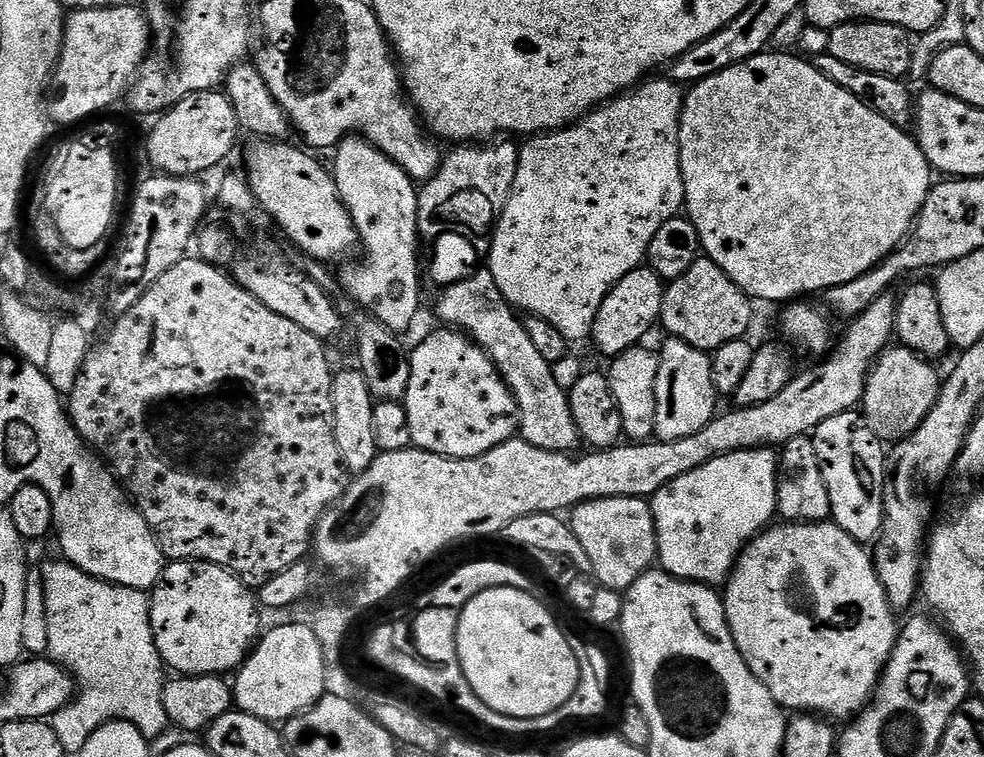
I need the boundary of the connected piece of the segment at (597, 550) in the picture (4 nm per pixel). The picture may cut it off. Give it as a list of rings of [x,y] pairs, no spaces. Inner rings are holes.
[[[598,498],[576,505],[570,512],[574,538],[582,542],[586,558],[592,563],[591,575],[602,588],[613,588],[623,593],[632,588],[644,576],[651,564],[657,563],[656,523],[652,505],[647,499]]]

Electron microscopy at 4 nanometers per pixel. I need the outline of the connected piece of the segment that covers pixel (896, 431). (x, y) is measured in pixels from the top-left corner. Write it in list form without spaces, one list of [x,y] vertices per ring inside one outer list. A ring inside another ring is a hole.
[[[894,344],[890,347],[886,348],[882,355],[875,361],[872,365],[871,370],[868,372],[867,376],[867,384],[864,387],[864,396],[861,400],[861,407],[862,407],[862,414],[867,421],[868,425],[870,426],[870,430],[872,430],[875,436],[883,441],[885,444],[897,444],[900,441],[904,440],[906,437],[909,436],[920,424],[922,421],[925,420],[926,414],[933,409],[935,402],[937,401],[938,394],[940,393],[940,386],[942,383],[942,376],[941,373],[937,373],[935,370],[936,366],[932,365],[927,359],[917,355],[916,352],[912,352],[909,348],[904,347],[900,344]]]

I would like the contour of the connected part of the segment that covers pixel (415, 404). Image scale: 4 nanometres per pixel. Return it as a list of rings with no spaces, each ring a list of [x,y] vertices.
[[[447,326],[437,329],[416,349],[411,349],[410,386],[402,403],[410,418],[410,434],[415,447],[421,448],[423,452],[449,456],[452,460],[469,460],[513,439],[520,426],[520,411],[500,371],[474,340],[469,340],[465,333]]]

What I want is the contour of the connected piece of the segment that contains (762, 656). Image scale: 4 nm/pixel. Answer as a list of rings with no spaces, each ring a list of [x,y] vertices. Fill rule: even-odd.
[[[780,522],[780,525],[778,524],[765,528],[740,551],[740,556],[736,559],[736,566],[722,588],[723,619],[730,626],[730,634],[738,646],[746,666],[750,666],[752,673],[760,679],[762,686],[766,686],[766,690],[770,690],[770,694],[779,702],[781,708],[785,710],[796,708],[792,710],[800,714],[819,714],[832,722],[837,722],[836,720],[851,721],[868,707],[868,702],[872,699],[872,694],[880,682],[880,674],[892,656],[898,635],[897,613],[886,598],[886,590],[882,590],[882,582],[878,578],[876,567],[872,565],[869,549],[854,538],[850,538],[850,534],[846,534],[846,530],[842,530],[831,522],[823,524]]]

